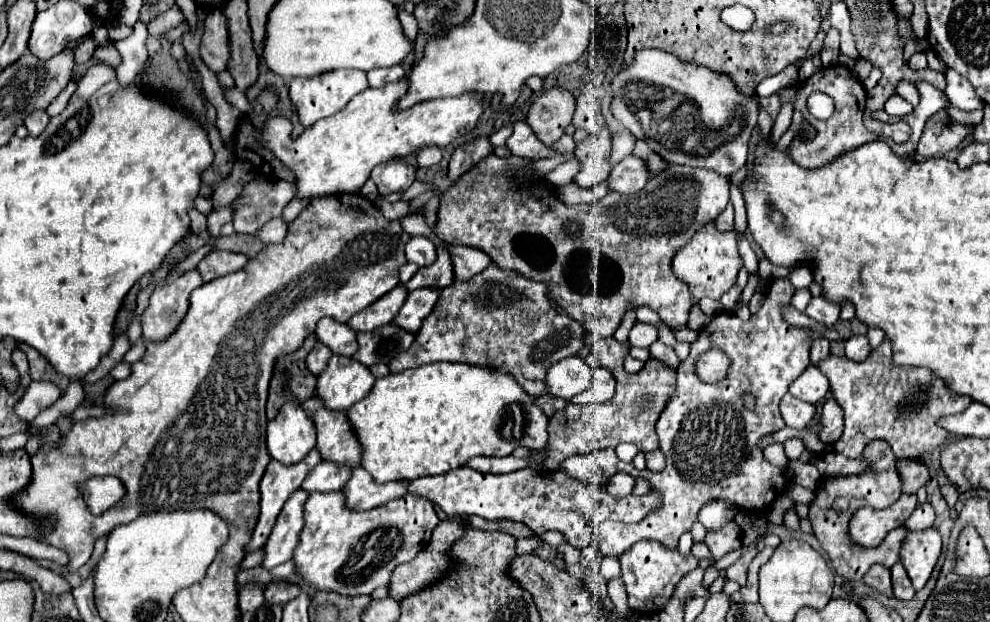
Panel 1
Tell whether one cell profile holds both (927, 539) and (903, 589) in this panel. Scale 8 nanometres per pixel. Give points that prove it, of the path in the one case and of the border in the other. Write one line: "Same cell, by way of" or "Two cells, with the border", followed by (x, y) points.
Two cells, with the border (900, 561), (902, 561), (915, 591)

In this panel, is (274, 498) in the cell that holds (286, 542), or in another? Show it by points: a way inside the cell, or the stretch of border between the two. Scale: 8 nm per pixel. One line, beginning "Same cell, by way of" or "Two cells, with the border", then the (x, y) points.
Two cells, with the border (264, 547), (286, 500), (292, 495), (292, 492), (301, 488)

